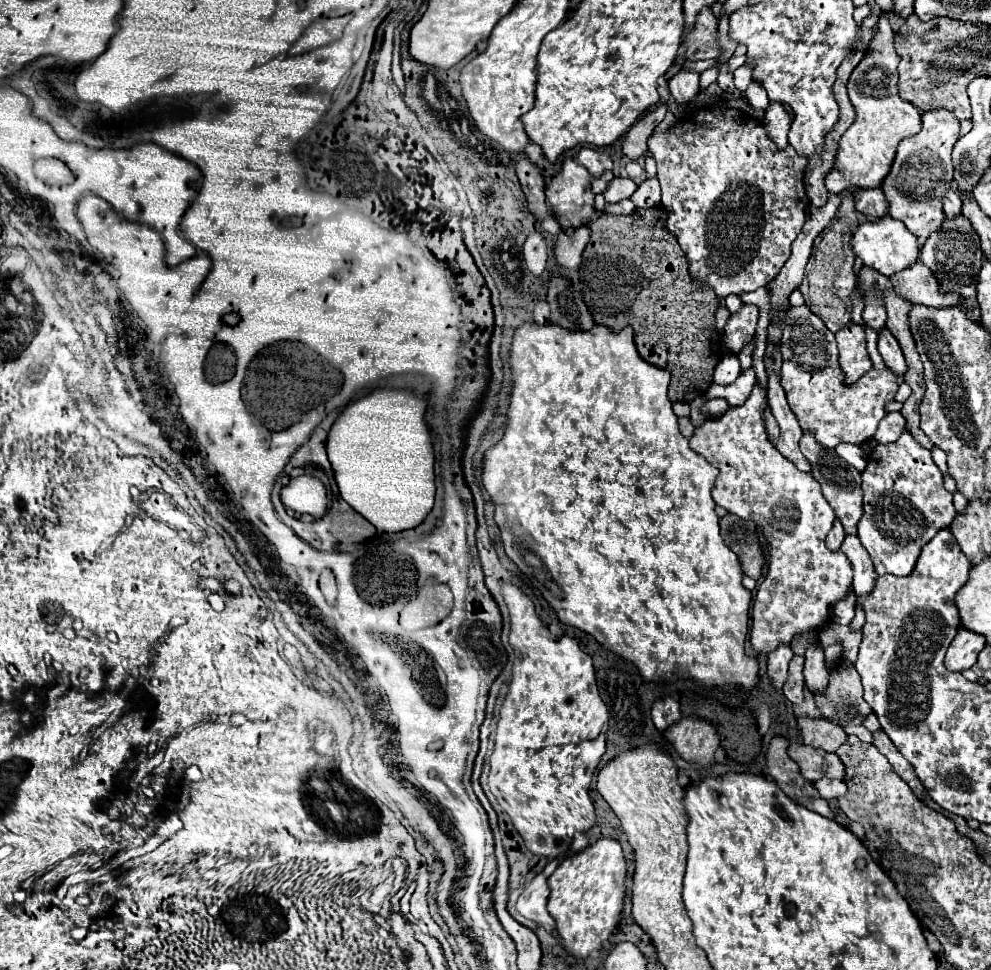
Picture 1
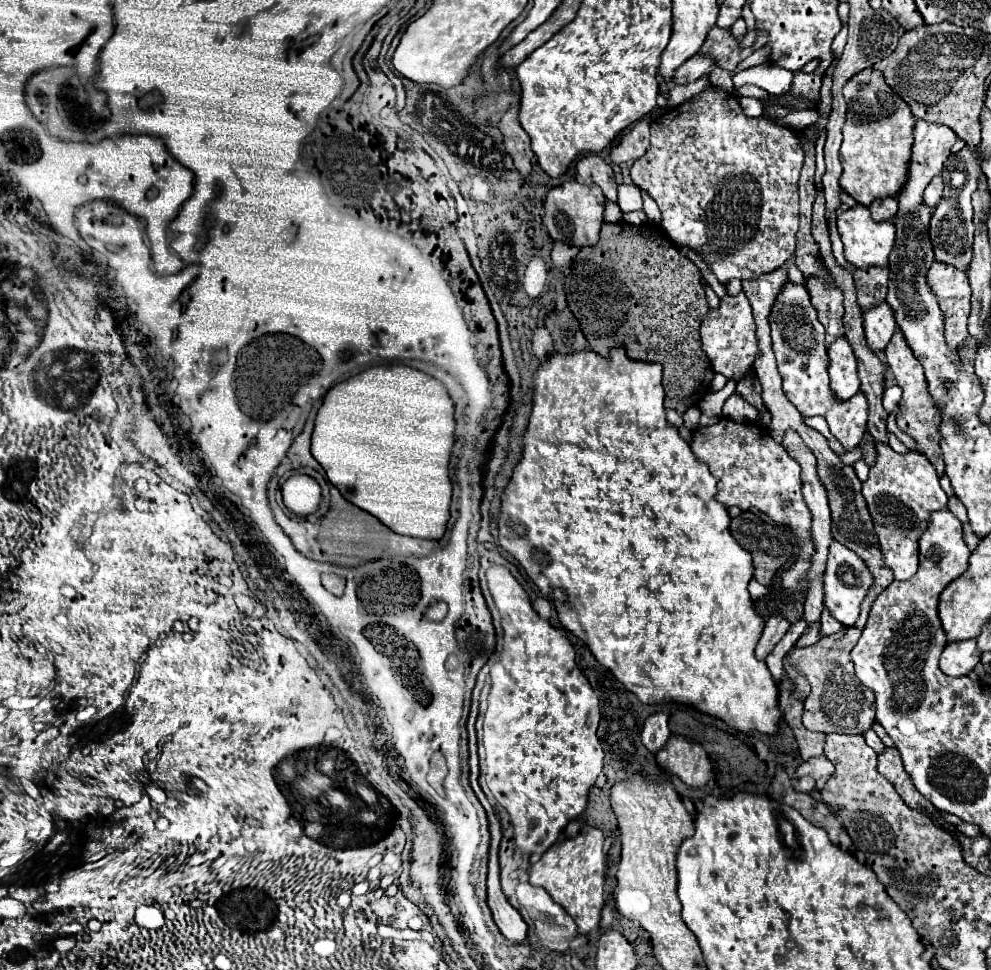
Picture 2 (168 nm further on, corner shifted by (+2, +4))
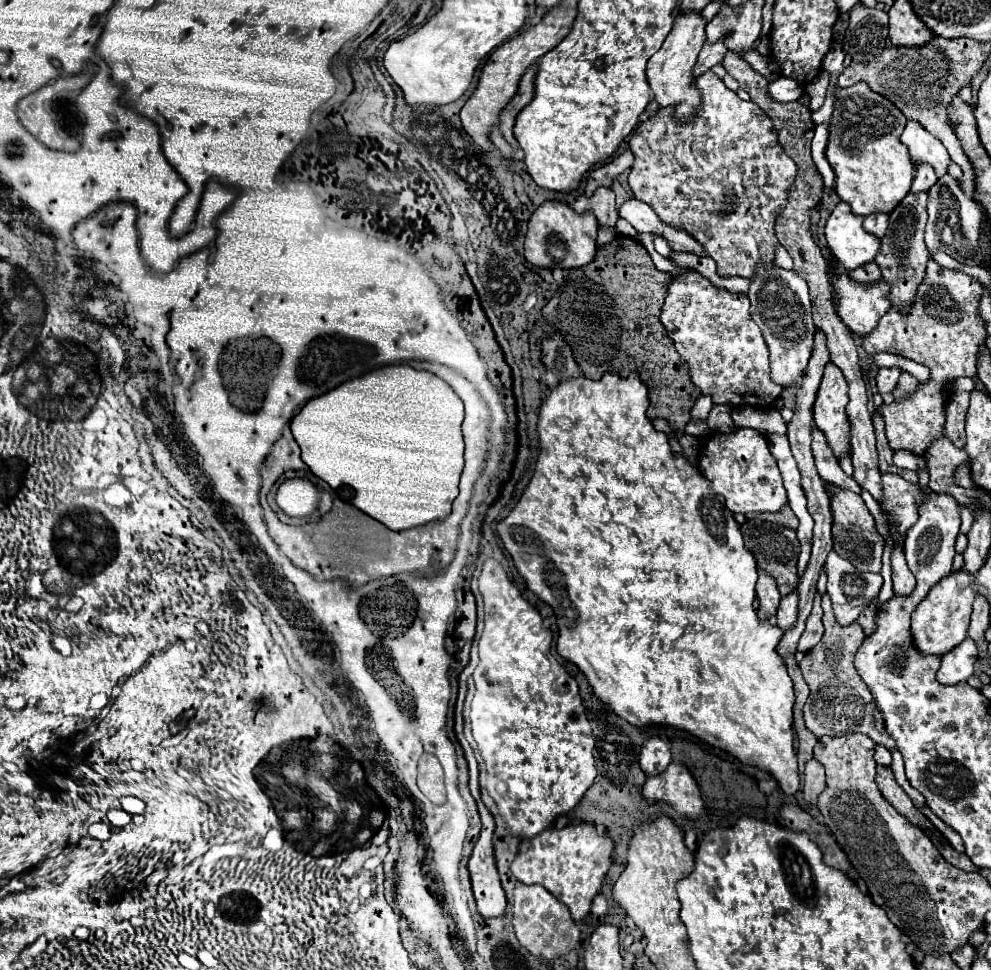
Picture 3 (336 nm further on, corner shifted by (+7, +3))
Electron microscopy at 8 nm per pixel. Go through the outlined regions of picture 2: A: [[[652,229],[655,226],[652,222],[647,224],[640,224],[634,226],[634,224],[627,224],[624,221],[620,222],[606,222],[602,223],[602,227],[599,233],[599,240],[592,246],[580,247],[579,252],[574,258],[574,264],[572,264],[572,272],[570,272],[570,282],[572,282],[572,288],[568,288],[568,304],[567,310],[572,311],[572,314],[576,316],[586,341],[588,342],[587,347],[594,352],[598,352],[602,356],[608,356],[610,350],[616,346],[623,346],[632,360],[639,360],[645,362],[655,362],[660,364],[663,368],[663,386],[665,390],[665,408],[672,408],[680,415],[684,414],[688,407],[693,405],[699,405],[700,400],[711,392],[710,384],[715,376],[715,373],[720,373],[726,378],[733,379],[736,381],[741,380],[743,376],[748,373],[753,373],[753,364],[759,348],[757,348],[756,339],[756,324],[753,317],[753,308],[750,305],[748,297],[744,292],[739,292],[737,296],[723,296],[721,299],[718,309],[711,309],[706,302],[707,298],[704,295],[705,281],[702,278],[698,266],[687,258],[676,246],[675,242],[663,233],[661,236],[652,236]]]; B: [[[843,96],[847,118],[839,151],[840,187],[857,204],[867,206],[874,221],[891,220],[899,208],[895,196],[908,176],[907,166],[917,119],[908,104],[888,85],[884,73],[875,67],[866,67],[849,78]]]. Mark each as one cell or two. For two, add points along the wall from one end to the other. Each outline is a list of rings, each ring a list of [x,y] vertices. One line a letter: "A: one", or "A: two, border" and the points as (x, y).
A: two, border (711, 309), (701, 320), (699, 335), (701, 347), (707, 355), (714, 373)
B: two, border (894, 197), (891, 195), (878, 197), (867, 207)

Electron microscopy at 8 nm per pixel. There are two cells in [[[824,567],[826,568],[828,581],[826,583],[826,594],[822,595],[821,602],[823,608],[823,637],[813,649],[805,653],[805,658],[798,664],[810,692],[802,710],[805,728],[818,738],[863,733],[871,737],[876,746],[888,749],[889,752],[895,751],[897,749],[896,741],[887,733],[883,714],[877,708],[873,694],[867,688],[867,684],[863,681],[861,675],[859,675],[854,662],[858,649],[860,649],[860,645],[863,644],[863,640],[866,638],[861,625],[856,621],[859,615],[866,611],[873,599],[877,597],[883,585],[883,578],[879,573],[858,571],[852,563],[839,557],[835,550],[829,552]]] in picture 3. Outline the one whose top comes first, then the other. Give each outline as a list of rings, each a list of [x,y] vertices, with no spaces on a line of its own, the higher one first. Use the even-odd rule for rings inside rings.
[[[829,552],[824,567],[826,568],[828,581],[826,583],[826,594],[831,598],[832,609],[839,625],[850,625],[856,622],[859,615],[866,611],[873,599],[877,597],[883,585],[881,574],[871,572],[861,572],[852,563],[846,561],[835,553]]]
[[[822,595],[824,633],[821,641],[798,664],[809,686],[809,698],[803,707],[804,725],[815,737],[844,736],[863,733],[875,741],[876,746],[895,751],[896,741],[887,733],[883,714],[877,708],[873,694],[855,668],[854,659],[866,636],[859,623],[839,625],[832,609],[831,598]]]

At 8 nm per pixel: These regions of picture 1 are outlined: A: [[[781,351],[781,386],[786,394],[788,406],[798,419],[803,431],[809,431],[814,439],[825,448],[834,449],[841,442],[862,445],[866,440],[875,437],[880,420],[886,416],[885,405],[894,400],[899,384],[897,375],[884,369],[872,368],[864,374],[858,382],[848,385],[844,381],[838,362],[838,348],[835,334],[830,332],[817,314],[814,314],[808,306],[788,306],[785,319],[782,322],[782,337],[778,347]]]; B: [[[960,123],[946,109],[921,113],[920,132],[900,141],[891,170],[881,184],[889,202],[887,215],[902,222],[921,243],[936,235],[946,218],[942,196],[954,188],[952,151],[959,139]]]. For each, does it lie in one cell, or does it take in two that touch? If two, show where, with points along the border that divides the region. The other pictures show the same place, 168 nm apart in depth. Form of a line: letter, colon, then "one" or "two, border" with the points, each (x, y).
A: one
B: one

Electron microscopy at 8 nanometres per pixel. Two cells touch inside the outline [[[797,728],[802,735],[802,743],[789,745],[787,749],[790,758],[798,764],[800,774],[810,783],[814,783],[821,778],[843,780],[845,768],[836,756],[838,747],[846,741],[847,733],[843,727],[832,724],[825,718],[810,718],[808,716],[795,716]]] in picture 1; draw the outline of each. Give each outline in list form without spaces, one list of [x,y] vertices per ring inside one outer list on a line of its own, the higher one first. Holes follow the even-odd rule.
[[[795,716],[797,728],[802,735],[802,743],[814,749],[835,753],[846,741],[847,733],[843,727],[832,724],[825,718]]]
[[[803,743],[789,745],[790,758],[798,764],[800,774],[810,783],[821,778],[843,780],[845,768],[836,753],[808,747]]]

